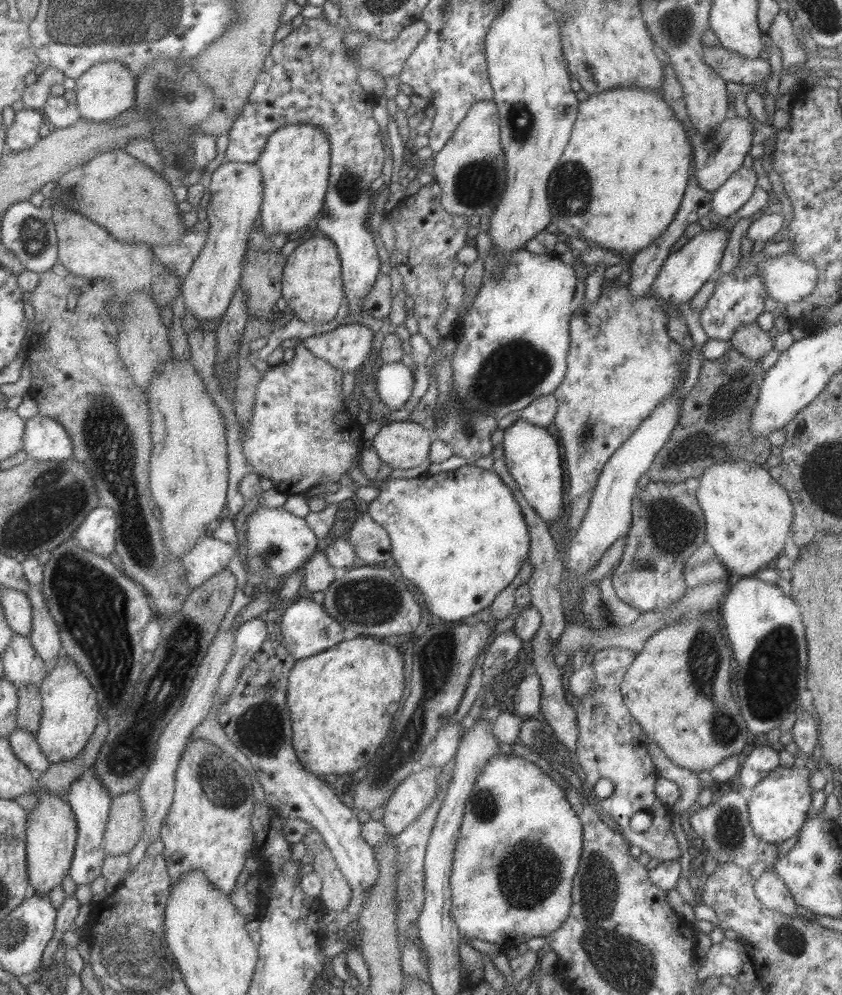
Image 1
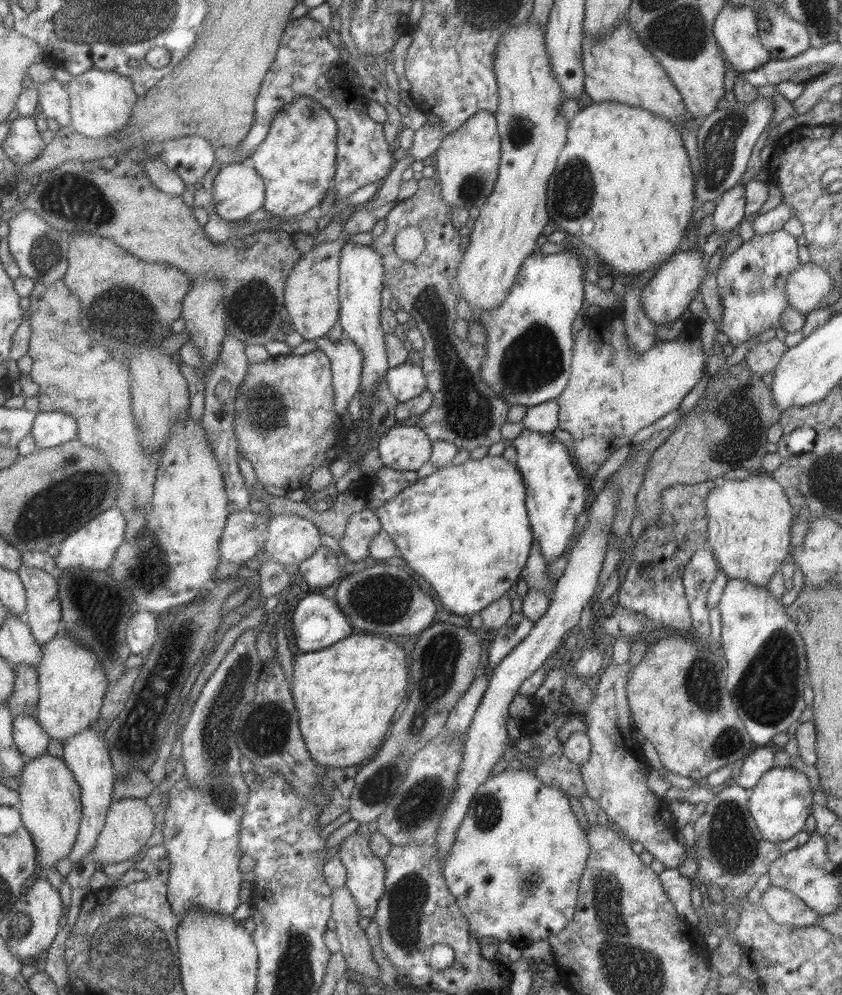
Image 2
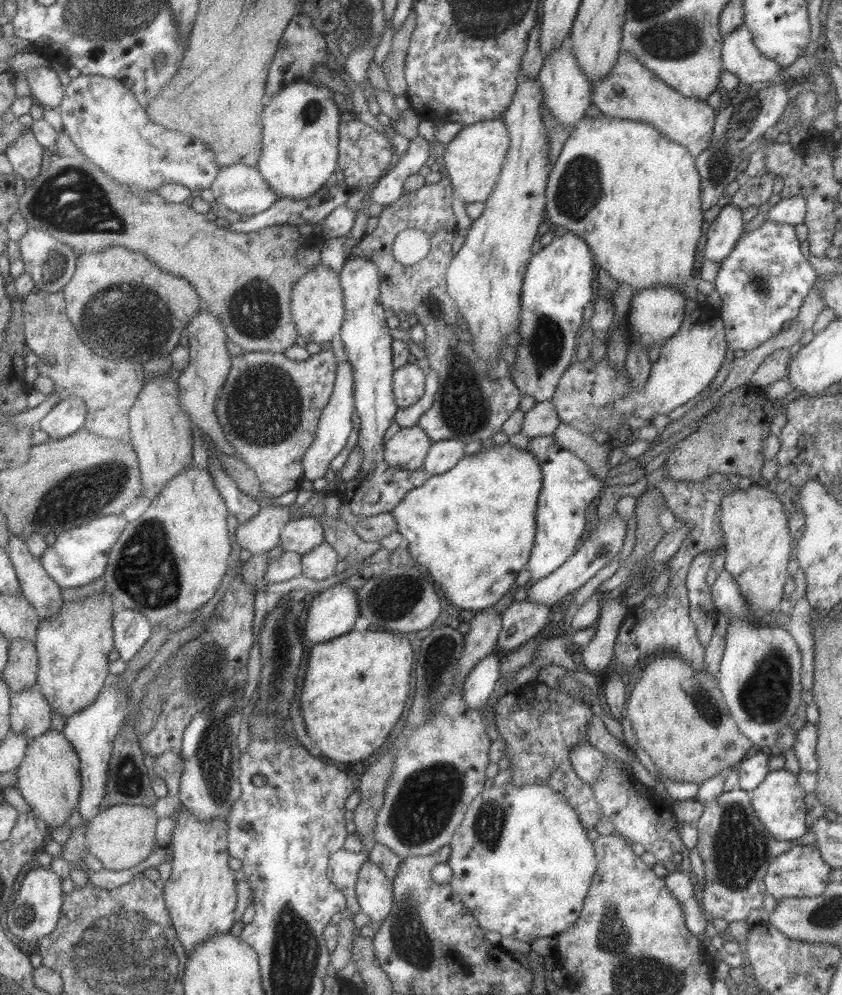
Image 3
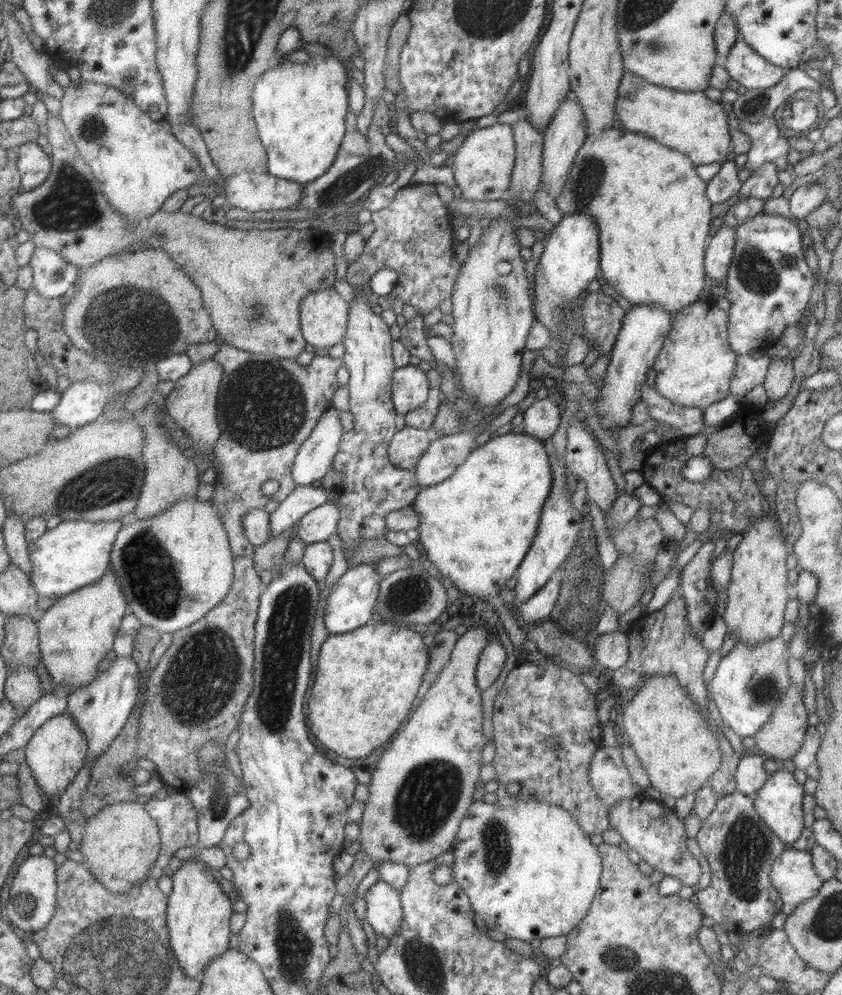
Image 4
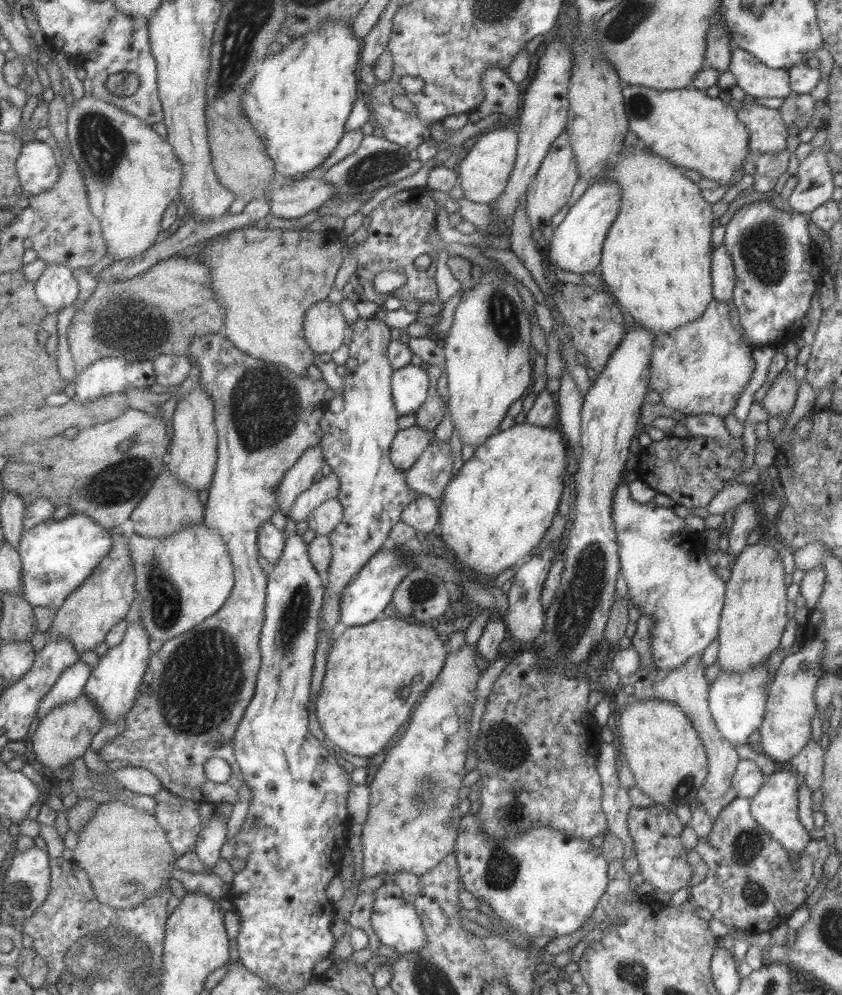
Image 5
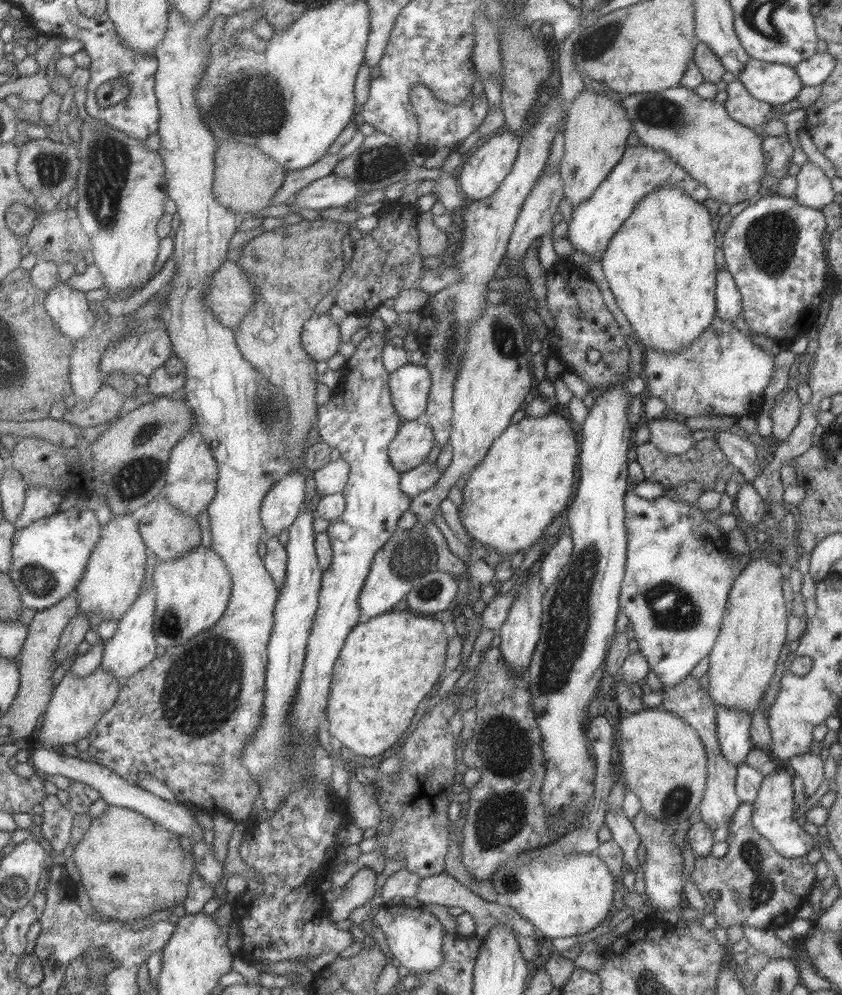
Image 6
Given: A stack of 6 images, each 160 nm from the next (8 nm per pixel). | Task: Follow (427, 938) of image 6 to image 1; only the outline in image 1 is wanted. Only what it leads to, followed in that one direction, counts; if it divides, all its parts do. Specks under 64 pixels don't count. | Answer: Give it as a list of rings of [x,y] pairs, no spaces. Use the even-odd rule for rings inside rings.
[[[269,635],[250,660],[241,667],[237,684],[218,706],[216,720],[226,737],[249,760],[256,780],[263,788],[264,802],[272,806],[283,819],[299,818],[315,829],[331,851],[343,878],[349,883],[352,896],[347,908],[339,914],[328,912],[319,920],[324,934],[335,933],[357,919],[371,886],[377,880],[375,852],[361,838],[355,809],[339,800],[333,793],[333,786],[306,770],[293,750],[290,714],[286,708],[286,687],[290,668],[296,660],[282,643],[275,640],[274,636],[269,638]]]

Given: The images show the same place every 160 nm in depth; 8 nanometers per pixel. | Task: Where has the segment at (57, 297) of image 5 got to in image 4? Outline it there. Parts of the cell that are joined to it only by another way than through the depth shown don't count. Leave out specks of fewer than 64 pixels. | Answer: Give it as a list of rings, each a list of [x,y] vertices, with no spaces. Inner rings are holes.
[[[34,247],[28,265],[32,270],[32,288],[45,298],[69,292],[79,273],[74,264],[45,247]]]

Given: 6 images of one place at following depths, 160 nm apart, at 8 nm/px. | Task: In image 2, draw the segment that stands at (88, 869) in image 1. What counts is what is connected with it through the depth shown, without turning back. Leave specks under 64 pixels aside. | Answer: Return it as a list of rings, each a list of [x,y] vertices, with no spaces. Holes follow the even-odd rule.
[[[94,722],[89,728],[68,738],[62,745],[62,760],[68,766],[80,790],[81,820],[75,842],[68,852],[70,862],[77,862],[86,854],[92,854],[97,835],[103,828],[106,812],[113,801],[112,792],[116,780],[105,748],[104,730],[98,728],[98,724]]]

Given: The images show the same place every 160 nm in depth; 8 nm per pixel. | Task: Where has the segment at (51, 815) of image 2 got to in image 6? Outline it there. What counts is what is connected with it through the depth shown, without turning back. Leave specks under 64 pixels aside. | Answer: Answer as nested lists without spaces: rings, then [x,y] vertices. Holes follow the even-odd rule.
[[[100,666],[83,679],[67,671],[55,686],[46,704],[40,731],[37,732],[37,742],[46,749],[63,752],[63,744],[74,745],[77,740],[85,738],[87,732],[93,730],[97,721],[111,708],[120,689],[121,686],[113,679],[112,674],[103,672]]]

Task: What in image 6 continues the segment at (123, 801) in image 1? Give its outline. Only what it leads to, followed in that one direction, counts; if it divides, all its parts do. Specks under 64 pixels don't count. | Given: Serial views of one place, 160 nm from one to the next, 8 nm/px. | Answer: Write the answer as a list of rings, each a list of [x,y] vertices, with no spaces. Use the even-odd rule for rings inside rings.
[[[107,805],[101,814],[90,820],[88,829],[74,846],[71,858],[79,874],[75,884],[83,887],[91,907],[98,915],[119,922],[143,919],[153,912],[169,910],[183,903],[190,874],[195,871],[194,858],[189,851],[181,849],[177,833],[133,810],[111,805]]]

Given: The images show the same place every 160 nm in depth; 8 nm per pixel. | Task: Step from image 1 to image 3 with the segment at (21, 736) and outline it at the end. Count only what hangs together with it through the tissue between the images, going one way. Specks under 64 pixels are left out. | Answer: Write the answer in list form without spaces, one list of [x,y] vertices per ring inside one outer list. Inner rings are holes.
[[[36,688],[10,695],[10,730],[22,734],[26,744],[36,736],[45,734],[51,724],[49,720],[48,702],[45,702]]]

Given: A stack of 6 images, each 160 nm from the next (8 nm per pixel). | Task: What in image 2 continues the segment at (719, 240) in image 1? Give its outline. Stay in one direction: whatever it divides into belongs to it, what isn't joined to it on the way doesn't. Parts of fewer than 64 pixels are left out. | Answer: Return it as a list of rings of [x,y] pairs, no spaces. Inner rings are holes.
[[[701,247],[697,249],[682,249],[673,253],[663,265],[655,270],[649,282],[640,290],[640,301],[656,326],[664,322],[671,322],[687,310],[687,305],[698,295],[698,288],[702,278],[707,273],[707,261],[703,259]]]

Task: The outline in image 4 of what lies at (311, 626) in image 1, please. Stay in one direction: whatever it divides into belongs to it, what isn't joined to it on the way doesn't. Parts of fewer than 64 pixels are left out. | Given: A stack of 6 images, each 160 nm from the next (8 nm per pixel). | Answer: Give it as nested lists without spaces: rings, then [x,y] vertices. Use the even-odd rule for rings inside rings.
[[[374,563],[357,564],[348,567],[340,578],[331,584],[323,613],[323,624],[329,635],[351,632],[365,625],[372,616],[376,603],[379,579],[374,570]]]

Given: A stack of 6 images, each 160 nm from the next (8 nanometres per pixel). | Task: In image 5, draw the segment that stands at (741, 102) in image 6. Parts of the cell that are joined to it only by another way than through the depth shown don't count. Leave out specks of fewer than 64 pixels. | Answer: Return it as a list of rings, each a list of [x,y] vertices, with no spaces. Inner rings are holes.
[[[749,95],[742,100],[743,105],[736,110],[738,121],[748,130],[748,157],[756,160],[758,156],[771,152],[777,154],[786,147],[786,128],[779,117],[779,111],[762,105],[755,105],[749,101]]]

